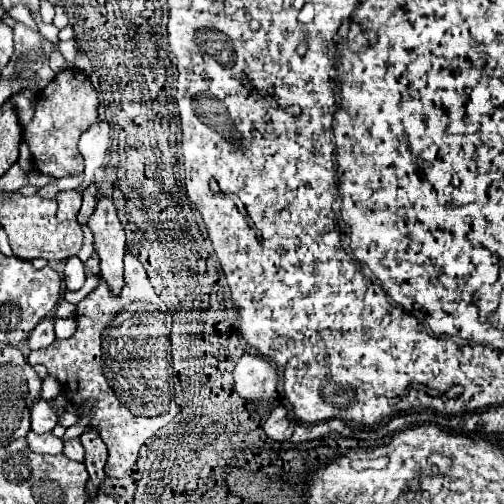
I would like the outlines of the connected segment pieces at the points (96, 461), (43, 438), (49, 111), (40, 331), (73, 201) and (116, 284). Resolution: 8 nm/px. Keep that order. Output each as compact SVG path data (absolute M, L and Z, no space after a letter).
M91 427L85 429L81 435L81 443L85 447L85 467L89 471L89 481L87 481L87 495L97 495L99 485L105 481L105 461L107 461L107 447L101 441L99 433Z
M33 431L27 433L27 445L33 453L49 453L49 455L57 455L63 451L63 441L59 437L55 437L53 433L43 433L37 435Z
M65 69L55 75L55 79L37 93L35 115L25 127L25 141L29 143L33 165L39 173L51 177L69 177L83 173L83 155L77 149L79 135L99 119L99 93L91 79L77 71Z
M45 317L29 335L29 349L41 349L41 347L49 347L49 343L55 341L55 333L53 333L53 319Z
M63 191L57 195L57 219L59 221L73 221L81 209L81 195L77 191Z
M101 197L89 219L89 229L95 237L95 253L99 257L99 269L109 291L117 295L123 289L123 257L125 257L125 233L117 219L117 211L111 199Z

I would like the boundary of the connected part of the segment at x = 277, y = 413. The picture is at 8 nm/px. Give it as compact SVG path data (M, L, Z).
M275 407L271 411L271 415L269 415L269 419L265 421L263 429L265 429L269 439L275 439L275 441L281 439L283 441L283 439L291 439L293 437L295 427L297 427L297 423L287 417L287 409L285 407Z

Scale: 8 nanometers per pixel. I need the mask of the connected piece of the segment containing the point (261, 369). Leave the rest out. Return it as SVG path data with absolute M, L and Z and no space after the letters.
M245 353L233 371L235 391L245 401L261 401L269 399L277 389L277 367L259 357Z

